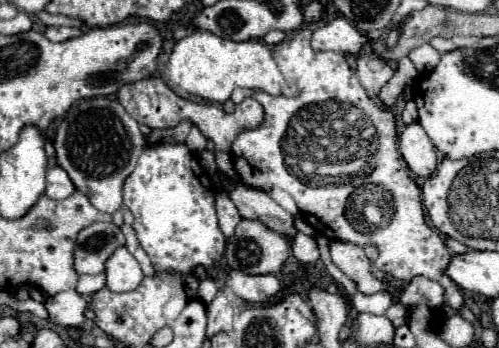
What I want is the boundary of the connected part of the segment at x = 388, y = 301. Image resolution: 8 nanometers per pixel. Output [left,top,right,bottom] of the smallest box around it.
[357,290,393,316]

